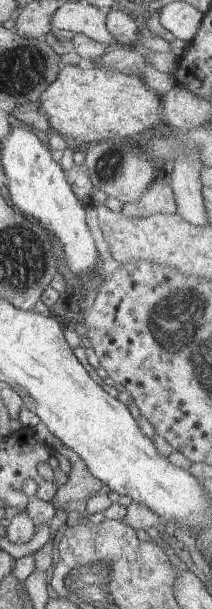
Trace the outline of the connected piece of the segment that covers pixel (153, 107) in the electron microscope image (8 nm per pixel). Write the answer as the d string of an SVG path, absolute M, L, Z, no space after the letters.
M68 63L63 64L56 77L56 80L46 88L46 92L42 92L42 96L40 96L39 107L42 108L43 114L47 116L48 127L52 133L60 134L61 136L72 136L72 138L76 138L79 140L83 146L100 142L102 140L127 140L133 141L137 134L142 134L144 130L150 130L153 133L163 131L163 113L160 113L160 103L163 102L162 96L158 94L158 92L152 90L152 88L148 87L144 82L143 78L135 73L122 73L119 71L114 71L112 69L106 68L103 65L100 65L95 68L82 68L79 65L70 65Z

